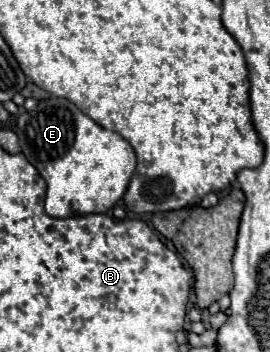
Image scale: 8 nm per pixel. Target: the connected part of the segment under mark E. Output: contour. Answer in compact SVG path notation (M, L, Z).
M49 97L37 103L33 111L17 117L17 135L21 153L35 165L47 183L45 213L49 217L73 217L85 213L105 213L127 191L135 173L135 151L117 133L101 129L75 103Z

